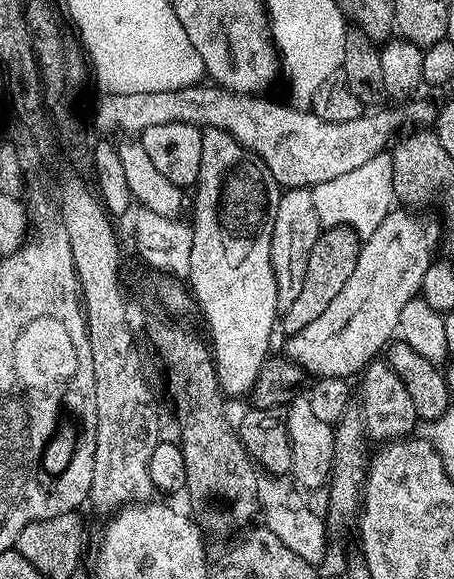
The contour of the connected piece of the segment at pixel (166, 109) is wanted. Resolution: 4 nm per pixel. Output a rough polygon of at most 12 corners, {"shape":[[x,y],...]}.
{"shape":[[214,83],[103,93],[103,135],[223,129],[287,189],[369,163],[436,106],[333,123]]}

